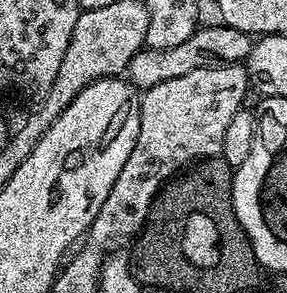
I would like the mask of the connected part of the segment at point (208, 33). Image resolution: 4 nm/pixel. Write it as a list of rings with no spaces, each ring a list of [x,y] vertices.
[[[216,24],[216,26],[200,25],[198,30],[181,44],[173,48],[152,50],[144,48],[129,60],[125,77],[136,90],[142,92],[161,84],[165,80],[173,80],[176,76],[186,76],[188,72],[210,68],[210,66],[233,66],[242,63],[249,56],[253,45],[252,35],[241,32],[232,26]]]

